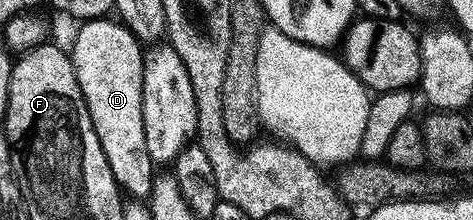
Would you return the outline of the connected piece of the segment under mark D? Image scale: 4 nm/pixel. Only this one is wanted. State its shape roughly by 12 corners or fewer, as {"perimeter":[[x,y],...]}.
{"perimeter":[[111,17],[69,47],[105,161],[132,200],[145,145],[144,48]]}

